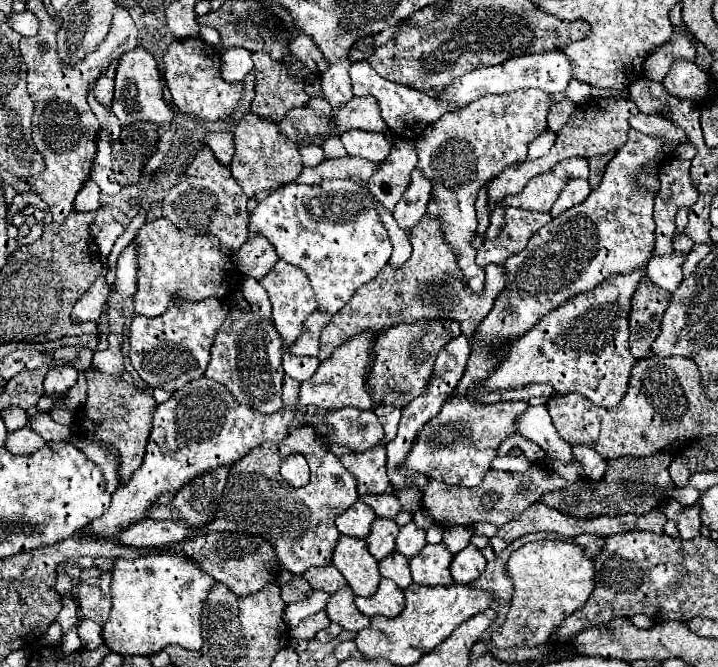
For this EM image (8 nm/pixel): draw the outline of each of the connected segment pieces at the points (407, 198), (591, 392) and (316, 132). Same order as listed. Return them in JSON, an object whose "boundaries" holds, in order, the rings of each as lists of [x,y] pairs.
{"boundaries":[[[[413,169],[411,183],[393,211],[393,217],[397,219],[399,227],[405,233],[409,233],[409,227],[417,225],[421,215],[427,211],[427,203],[431,199],[431,189],[433,189],[431,181],[423,175],[423,171]]],[[[645,269],[633,271],[633,275],[609,275],[593,291],[585,291],[565,301],[561,307],[543,315],[533,329],[529,329],[523,337],[517,339],[509,359],[505,359],[505,363],[501,363],[501,367],[485,381],[485,387],[493,391],[493,387],[505,389],[505,387],[523,387],[525,383],[549,383],[557,393],[581,393],[595,405],[607,409],[615,407],[627,391],[627,381],[631,375],[631,367],[635,363],[635,357],[629,353],[627,315],[633,291],[637,289],[637,283],[643,275]]],[[[293,107],[279,123],[281,133],[291,139],[297,147],[305,147],[309,143],[321,145],[327,135],[331,135],[331,123],[323,113],[313,111],[311,107]]]]}

